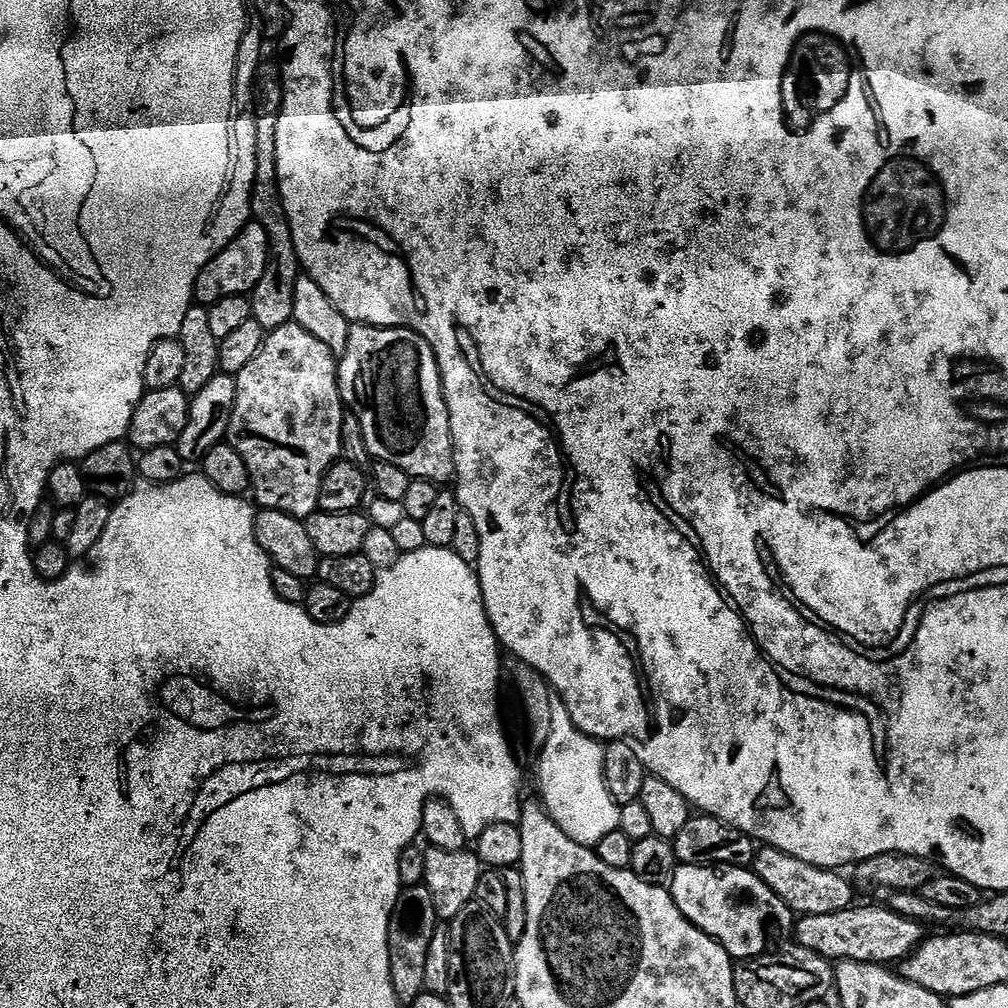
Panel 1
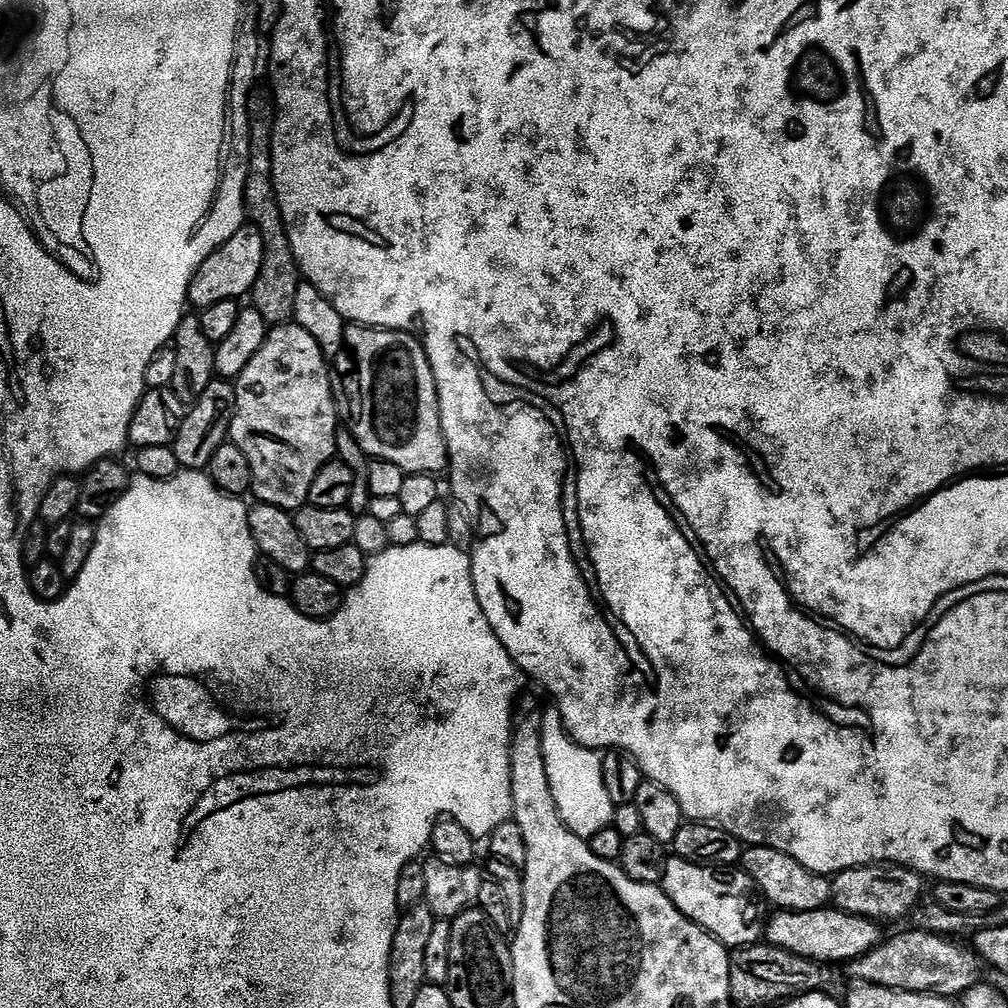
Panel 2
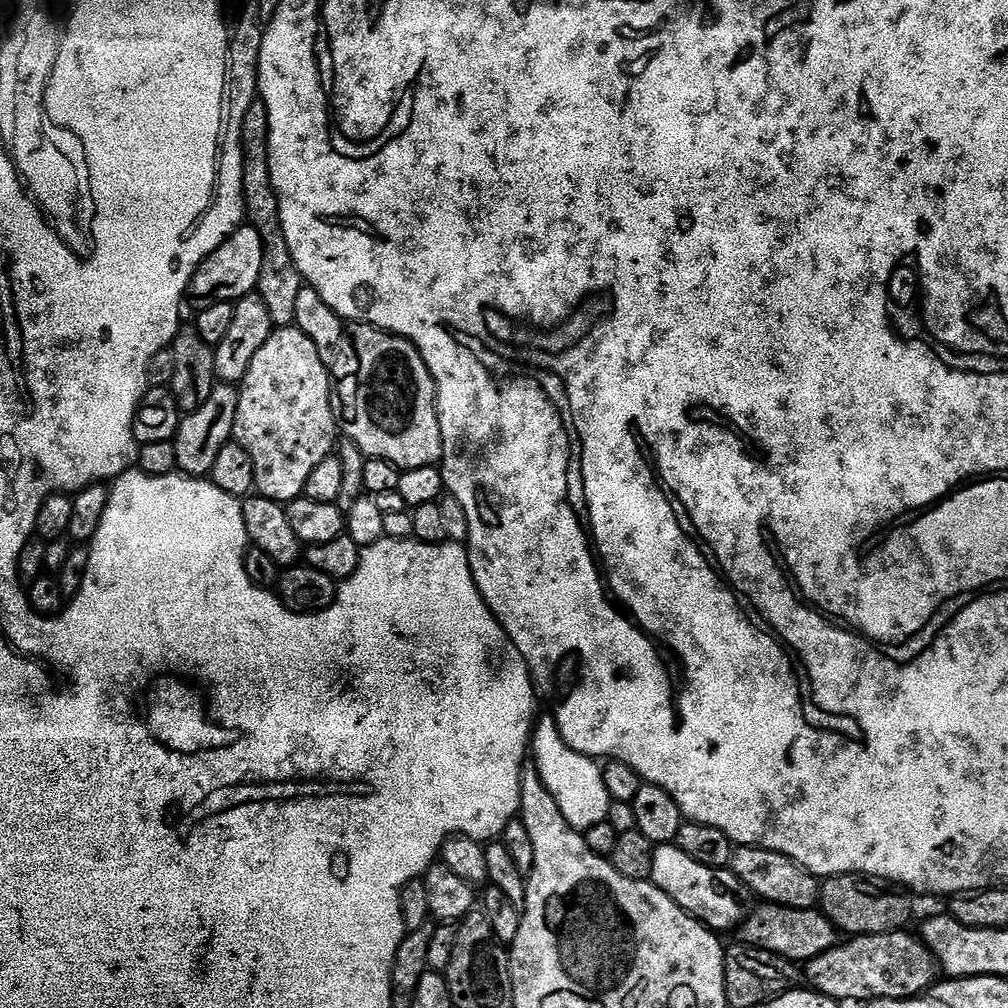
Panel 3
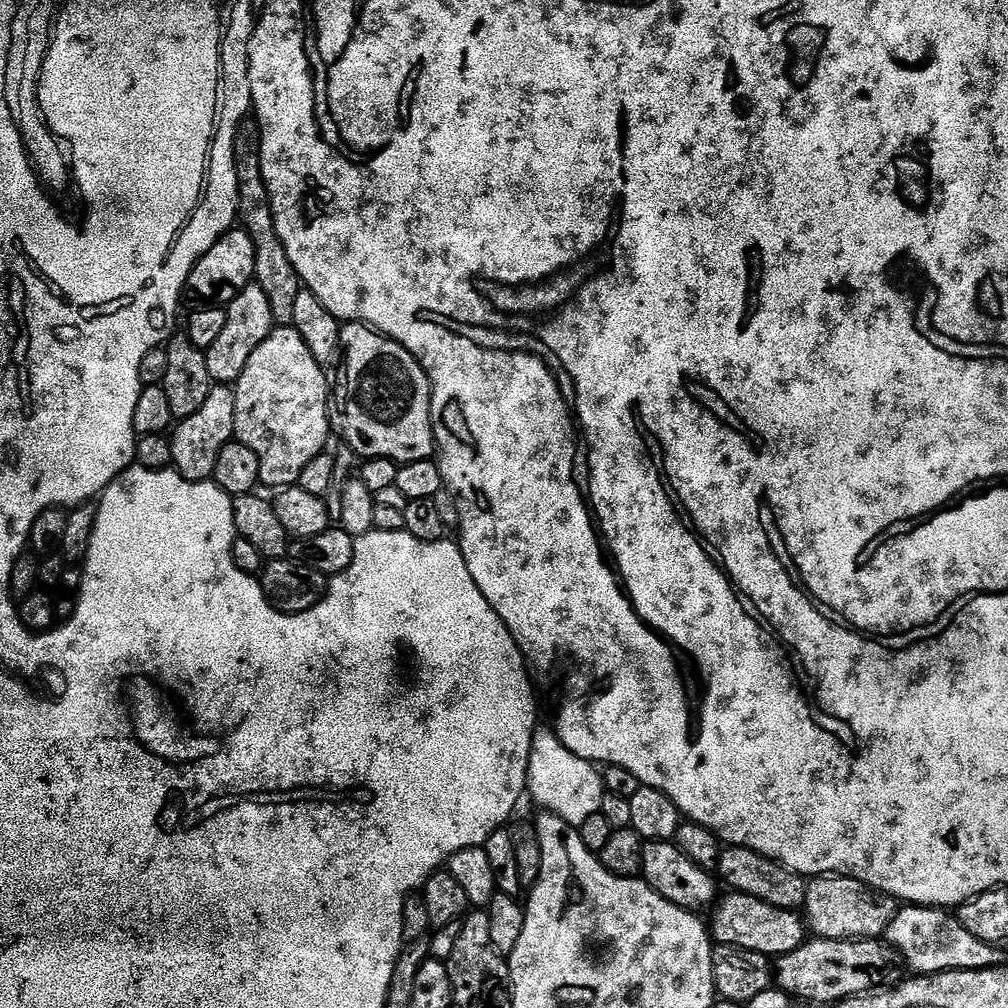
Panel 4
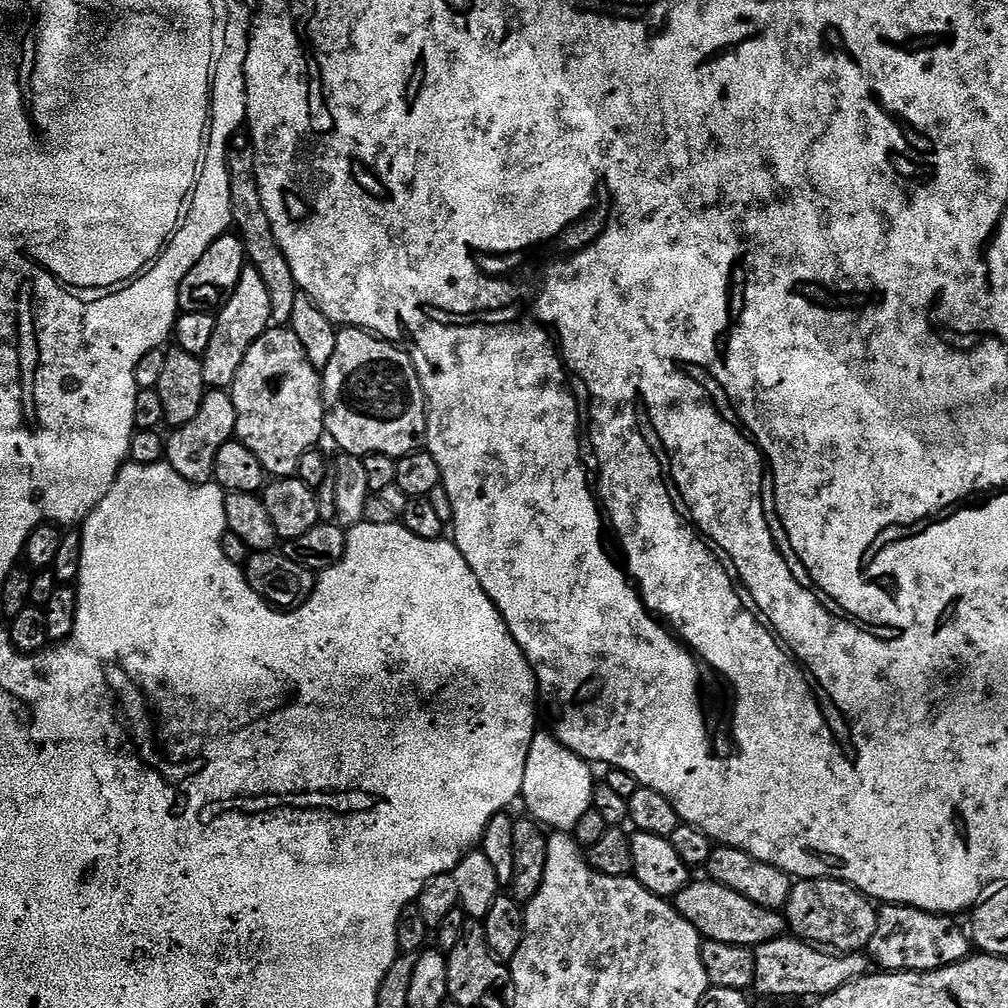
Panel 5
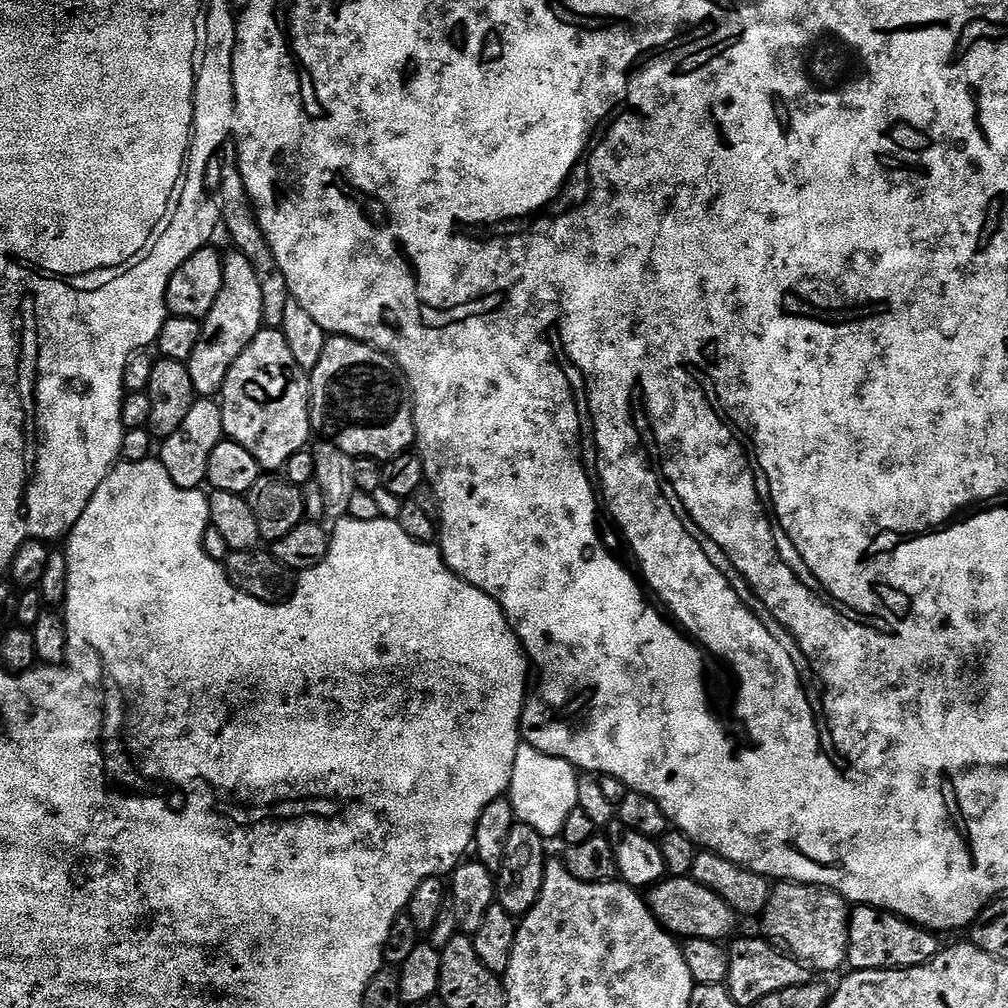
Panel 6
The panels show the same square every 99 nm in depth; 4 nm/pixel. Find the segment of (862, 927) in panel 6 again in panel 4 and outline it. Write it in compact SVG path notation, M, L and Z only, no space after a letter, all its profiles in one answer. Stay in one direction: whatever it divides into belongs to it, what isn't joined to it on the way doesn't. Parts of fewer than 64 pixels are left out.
M900 906L894 914L894 922L884 931L883 939L896 951L905 965L913 969L913 973L929 976L935 972L961 972L962 970L982 970L983 968L999 968L1005 963L1003 947L982 942L982 938L974 938L966 926L951 911L943 908L926 908L923 906Z

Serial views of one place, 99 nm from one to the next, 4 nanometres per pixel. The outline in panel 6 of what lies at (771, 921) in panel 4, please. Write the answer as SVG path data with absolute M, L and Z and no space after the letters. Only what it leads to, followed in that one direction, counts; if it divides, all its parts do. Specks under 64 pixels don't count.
M691 875L673 876L653 884L647 893L648 908L656 920L677 938L706 938L707 940L727 941L727 936L736 928L738 913L714 890L702 886Z

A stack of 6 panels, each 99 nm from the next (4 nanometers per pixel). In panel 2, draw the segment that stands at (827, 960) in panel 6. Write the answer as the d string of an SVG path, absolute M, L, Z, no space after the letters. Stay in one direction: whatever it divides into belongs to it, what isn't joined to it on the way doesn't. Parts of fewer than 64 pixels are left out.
M873 864L867 868L837 872L832 880L832 899L835 907L862 918L877 922L900 920L925 899L924 884L925 877L912 868L902 868L898 864Z

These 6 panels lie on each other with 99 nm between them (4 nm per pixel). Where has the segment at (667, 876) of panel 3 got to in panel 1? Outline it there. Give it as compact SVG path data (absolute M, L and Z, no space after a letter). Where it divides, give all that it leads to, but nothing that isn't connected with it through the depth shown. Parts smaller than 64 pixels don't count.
M680 864L672 879L670 891L678 910L682 910L684 917L694 926L701 928L707 936L715 938L736 962L765 955L770 948L768 931L775 926L776 920L789 915L789 910L782 902L782 898L778 898L778 894L774 894L774 890L770 890L770 886L766 886L766 882L762 882L762 878L758 878L751 868Z

